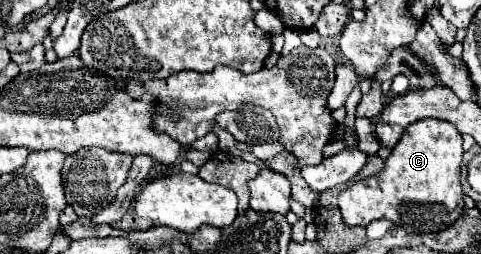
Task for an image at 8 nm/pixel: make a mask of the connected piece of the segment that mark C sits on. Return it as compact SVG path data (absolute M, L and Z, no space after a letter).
M437 119L409 125L401 141L385 159L383 171L351 183L339 193L339 209L347 225L367 227L375 219L389 219L407 233L435 233L451 227L463 213L459 169L463 159L459 131Z

